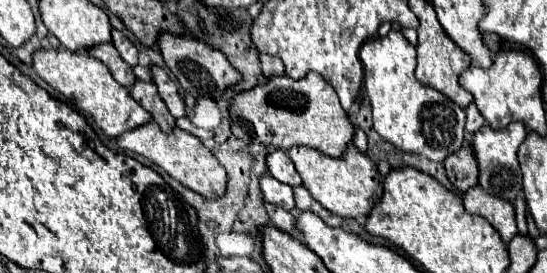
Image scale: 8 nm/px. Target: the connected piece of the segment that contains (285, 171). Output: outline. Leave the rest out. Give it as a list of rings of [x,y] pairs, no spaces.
[[[272,150],[268,154],[268,172],[278,180],[278,182],[284,182],[288,186],[300,186],[302,180],[292,164],[292,160],[288,158],[288,154],[284,150]]]

